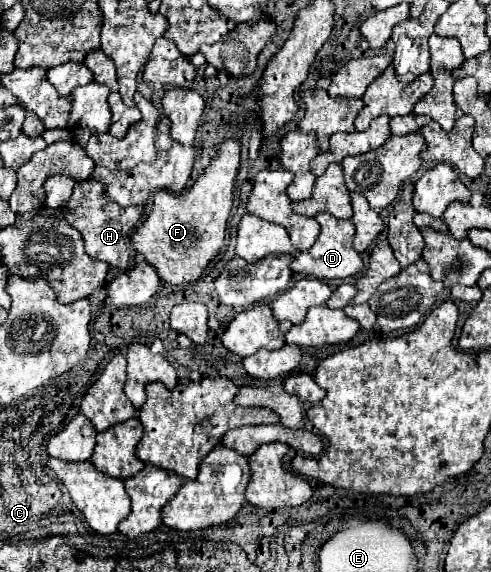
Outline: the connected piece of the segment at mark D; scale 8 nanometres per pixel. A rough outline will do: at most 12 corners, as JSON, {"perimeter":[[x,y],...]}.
{"perimeter":[[318,213],[314,247],[292,271],[316,279],[346,279],[364,269],[352,247],[352,221]]}

